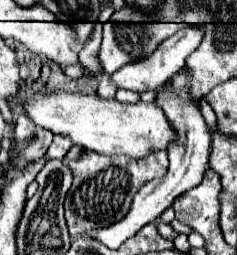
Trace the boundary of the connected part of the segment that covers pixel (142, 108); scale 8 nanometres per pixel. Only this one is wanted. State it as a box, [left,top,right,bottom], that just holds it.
[23,92,175,158]

